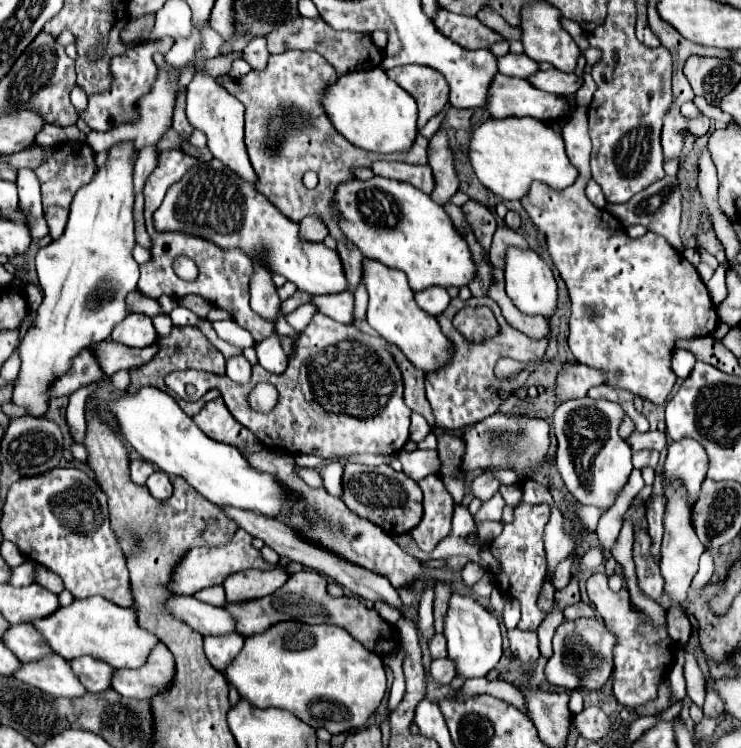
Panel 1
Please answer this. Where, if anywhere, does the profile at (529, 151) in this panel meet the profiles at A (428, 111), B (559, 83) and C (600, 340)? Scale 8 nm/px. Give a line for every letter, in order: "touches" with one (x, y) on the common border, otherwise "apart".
A: apart
B: apart
C: touches (547, 183)

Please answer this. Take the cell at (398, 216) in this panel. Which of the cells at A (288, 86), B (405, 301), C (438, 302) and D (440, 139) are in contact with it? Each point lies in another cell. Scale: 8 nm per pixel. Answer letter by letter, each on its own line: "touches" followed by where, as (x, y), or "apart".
A: touches (338, 224)
B: touches (392, 267)
C: touches (431, 286)
D: touches (435, 201)

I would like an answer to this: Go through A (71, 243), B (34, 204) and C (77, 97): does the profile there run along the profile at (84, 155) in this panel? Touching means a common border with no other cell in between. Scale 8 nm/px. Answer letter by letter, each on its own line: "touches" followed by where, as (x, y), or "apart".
A: touches (71, 203)
B: touches (39, 191)
C: apart

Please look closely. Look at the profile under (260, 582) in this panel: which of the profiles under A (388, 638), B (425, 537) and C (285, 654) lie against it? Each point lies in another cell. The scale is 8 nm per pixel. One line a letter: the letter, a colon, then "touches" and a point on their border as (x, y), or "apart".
A: touches (259, 597)
B: apart
C: apart

